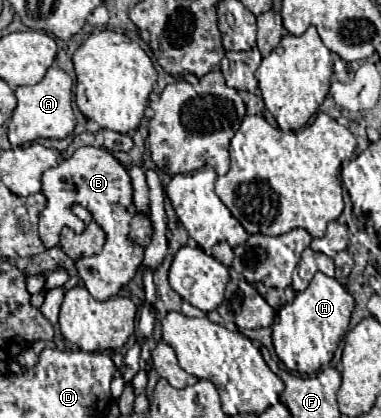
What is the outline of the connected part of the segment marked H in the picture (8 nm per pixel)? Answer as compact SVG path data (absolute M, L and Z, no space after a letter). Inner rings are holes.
M317 272L305 292L299 292L291 304L277 310L273 324L273 346L279 360L299 374L315 374L329 366L341 338L349 330L349 318L353 312L351 294L331 276Z

